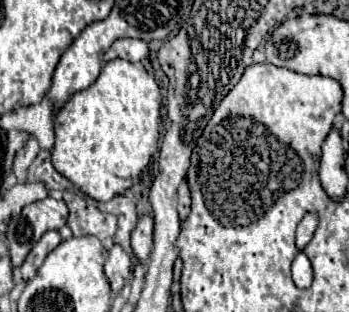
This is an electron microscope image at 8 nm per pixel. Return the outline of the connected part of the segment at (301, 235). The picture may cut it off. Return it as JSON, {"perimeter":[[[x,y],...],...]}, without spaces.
{"perimeter":[[[308,213],[299,223],[296,230],[296,245],[302,250],[312,239],[319,220],[315,213]]]}

